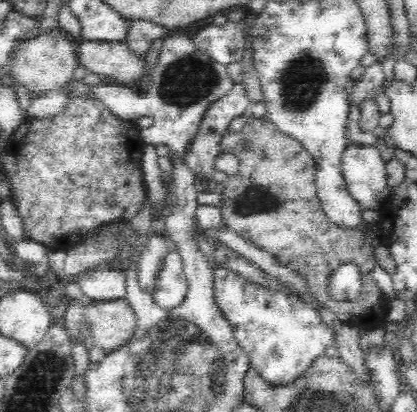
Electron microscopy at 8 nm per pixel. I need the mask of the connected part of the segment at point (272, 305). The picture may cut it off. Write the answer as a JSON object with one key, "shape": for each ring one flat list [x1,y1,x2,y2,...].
{"shape":[[222,267,216,269,214,279,215,301,226,320,233,326,235,339,247,354,249,368,254,369,269,386,288,387,298,382,306,375,315,359,323,356,325,349,334,343,333,330,319,319,314,307,294,294,245,279,239,272,223,270]]}

